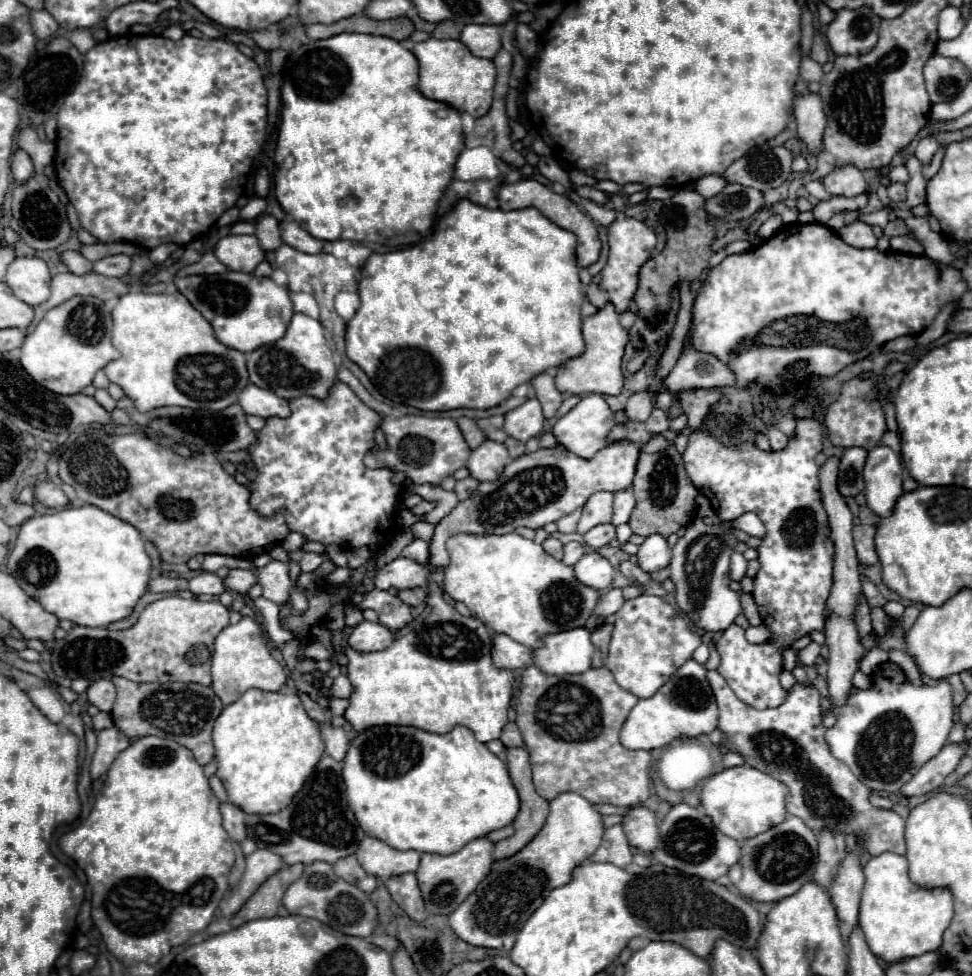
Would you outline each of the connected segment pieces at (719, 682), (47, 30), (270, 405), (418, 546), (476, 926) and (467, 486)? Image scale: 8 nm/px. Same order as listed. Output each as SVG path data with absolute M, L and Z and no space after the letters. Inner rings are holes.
M707 670L707 680L719 706L719 730L725 738L723 744L741 754L753 768L787 784L789 814L801 818L813 830L839 828L839 832L855 834L857 838L863 832L863 846L873 856L883 852L905 854L905 820L893 810L873 808L865 800L871 790L863 786L851 774L851 770L831 754L819 710L821 696L815 684L797 682L787 690L781 706L757 710L741 702L717 670Z
M33 10L31 12L31 26L37 38L49 38L55 34L55 30L59 28L59 24L55 22L55 18L47 12L47 10Z
M249 384L239 394L239 406L245 410L245 414L261 416L261 418L287 418L291 416L291 408L287 400L279 400L273 392L267 392L255 384Z
M415 538L411 544L407 544L405 548L403 548L403 552L401 552L405 558L413 558L413 560L417 560L417 562L427 562L429 560L429 544L425 542L425 540L421 540L421 538Z
M577 792L559 794L549 802L549 816L541 832L515 856L493 862L489 876L453 914L449 914L451 930L471 946L509 952L527 918L535 912L535 908L539 908L553 888L571 880L573 868L597 850L603 832L603 816L589 800Z
M465 478L465 480L459 480L457 482L457 486L455 486L455 494L457 494L457 498L459 500L465 500L465 498L469 498L473 492L475 492L475 488L477 488L477 480L475 478Z

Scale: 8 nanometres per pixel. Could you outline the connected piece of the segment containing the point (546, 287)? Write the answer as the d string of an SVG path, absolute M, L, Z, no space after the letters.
M459 200L455 208L439 220L435 234L417 246L387 252L387 254L371 254L361 270L359 282L359 298L361 306L353 320L347 324L345 342L347 356L359 364L365 374L373 380L379 392L395 404L407 404L419 410L429 412L445 412L455 408L493 408L511 396L511 392L537 374L545 372L551 366L561 366L563 362L581 356L585 342L581 336L581 304L583 304L583 286L579 280L579 266L575 258L577 238L573 232L559 228L551 220L547 220L537 208L521 208L521 210L489 210L485 206L473 204L471 200Z

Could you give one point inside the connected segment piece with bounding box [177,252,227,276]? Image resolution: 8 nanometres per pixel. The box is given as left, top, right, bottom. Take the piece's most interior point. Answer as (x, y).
(208, 264)

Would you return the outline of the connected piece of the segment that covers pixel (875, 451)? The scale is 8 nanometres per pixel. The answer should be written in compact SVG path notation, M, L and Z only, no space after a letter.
M883 444L869 450L863 480L867 506L881 518L893 512L897 498L903 494L901 488L901 460L899 456Z

